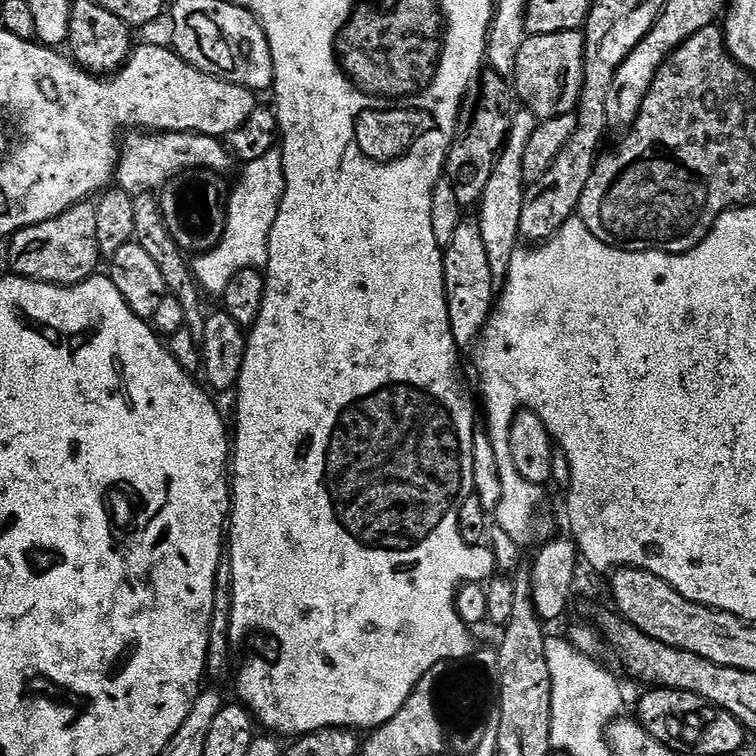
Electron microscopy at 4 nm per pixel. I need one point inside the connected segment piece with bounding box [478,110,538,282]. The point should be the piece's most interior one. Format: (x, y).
(500, 207)

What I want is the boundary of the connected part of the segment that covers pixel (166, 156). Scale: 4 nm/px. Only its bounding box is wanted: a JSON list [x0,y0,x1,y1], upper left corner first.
[116,132,234,193]

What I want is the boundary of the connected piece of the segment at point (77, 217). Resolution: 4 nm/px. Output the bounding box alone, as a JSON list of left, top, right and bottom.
[8,202,102,284]

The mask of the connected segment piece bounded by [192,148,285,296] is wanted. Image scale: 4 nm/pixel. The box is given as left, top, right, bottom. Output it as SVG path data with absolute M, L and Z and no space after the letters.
M278 148L241 167L242 174L226 202L227 222L218 246L199 255L192 272L205 293L223 295L230 280L244 269L263 269L268 262L269 236L278 216L284 186L284 163Z

